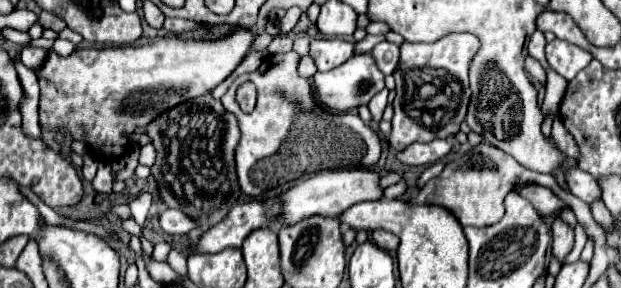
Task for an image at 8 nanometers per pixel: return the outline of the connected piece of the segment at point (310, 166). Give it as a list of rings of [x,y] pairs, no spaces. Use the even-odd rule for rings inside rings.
[[[288,52],[270,56],[256,72],[238,76],[226,94],[222,106],[232,112],[240,124],[240,144],[236,148],[236,174],[242,194],[262,196],[304,174],[340,168],[372,168],[380,158],[378,134],[360,120],[358,114],[330,114],[316,104],[314,88],[308,78],[298,74],[300,54]],[[252,80],[258,90],[258,104],[252,114],[244,114],[234,100],[236,88]]]

